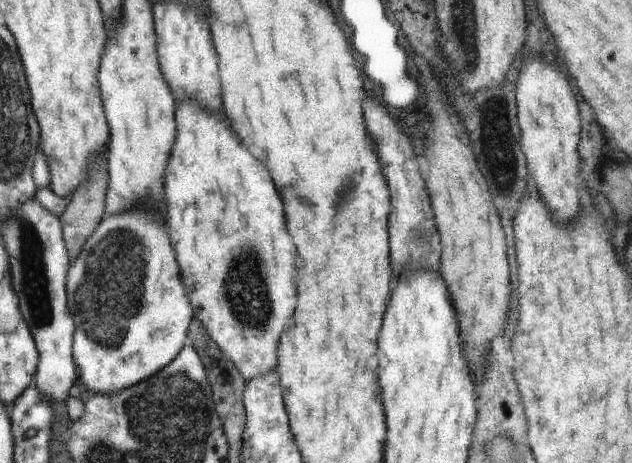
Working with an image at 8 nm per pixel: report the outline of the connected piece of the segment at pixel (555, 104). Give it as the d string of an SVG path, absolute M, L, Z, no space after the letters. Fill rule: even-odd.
M532 58L523 64L518 76L518 86L516 86L516 100L518 100L518 120L520 120L520 130L522 130L522 150L528 160L530 174L536 182L536 188L540 192L540 198L552 212L554 220L560 224L566 224L574 220L580 214L580 178L578 178L578 142L580 142L580 114L578 114L578 104L568 80L564 74L548 66L542 58Z

